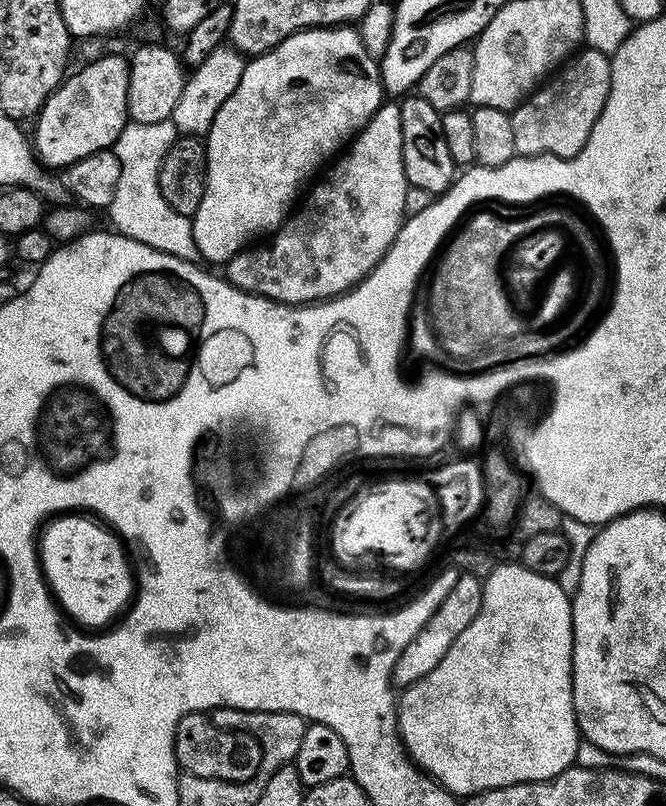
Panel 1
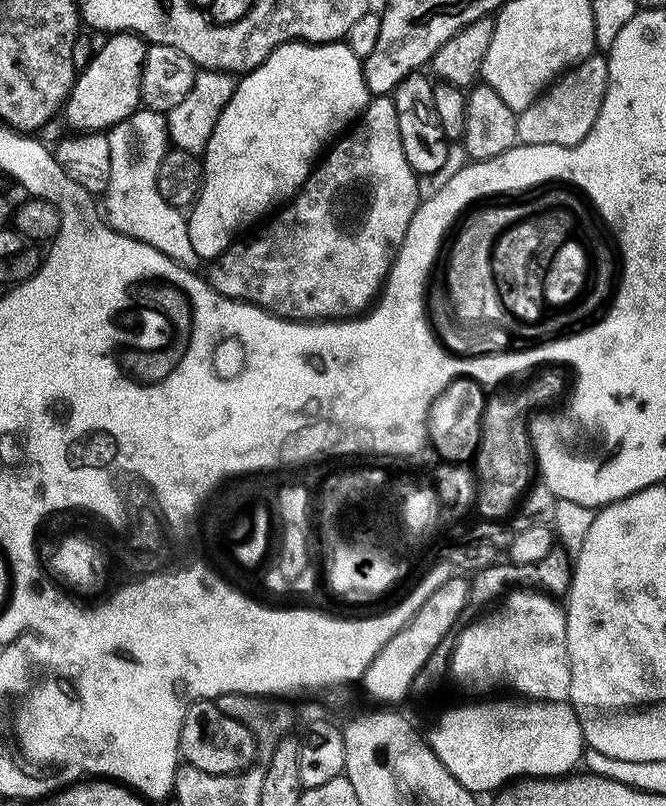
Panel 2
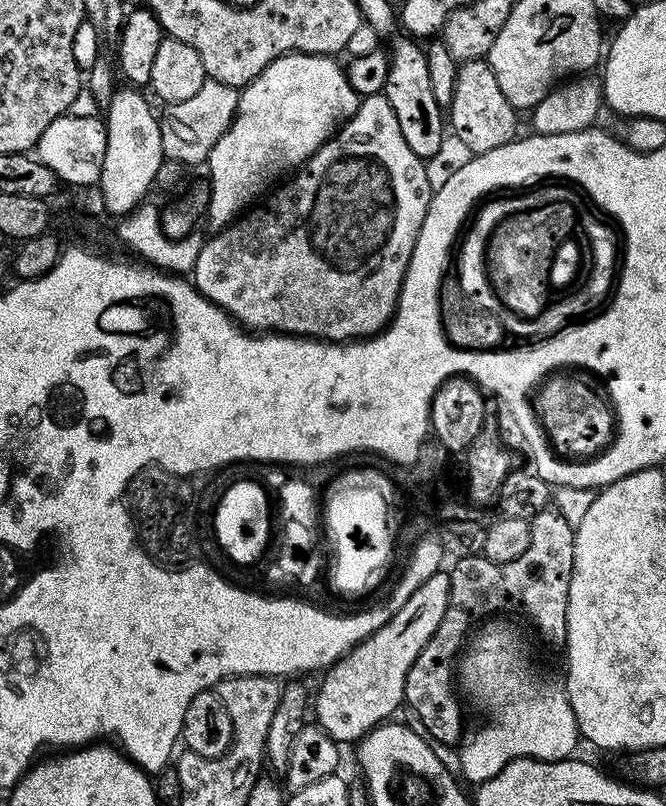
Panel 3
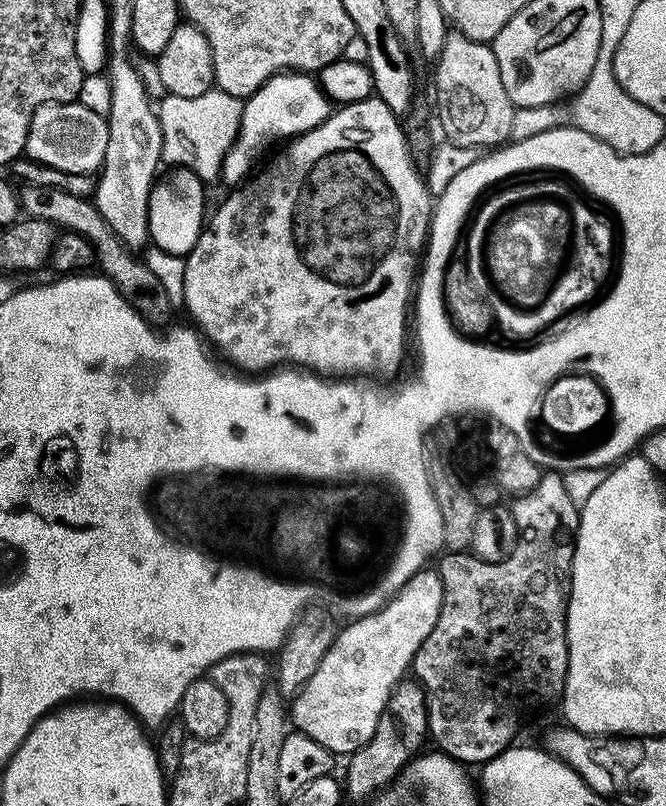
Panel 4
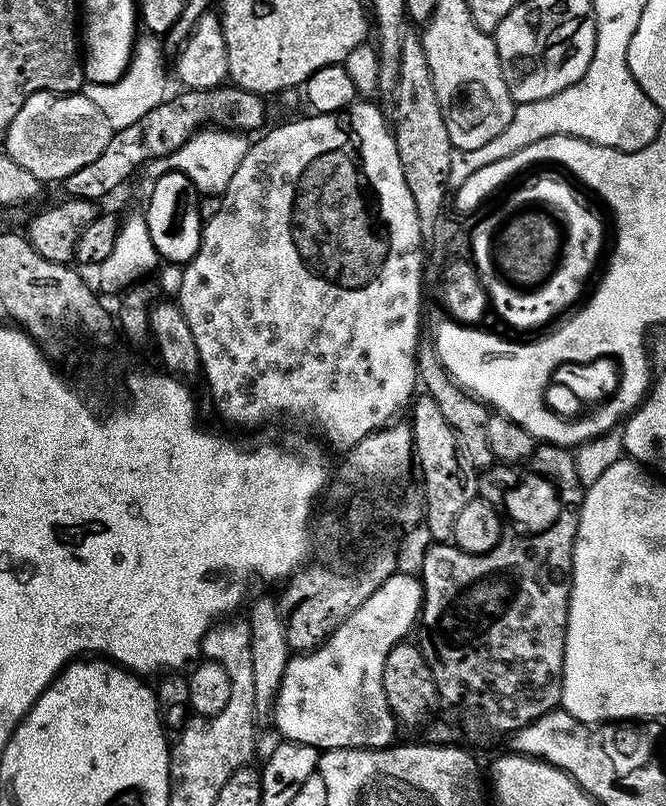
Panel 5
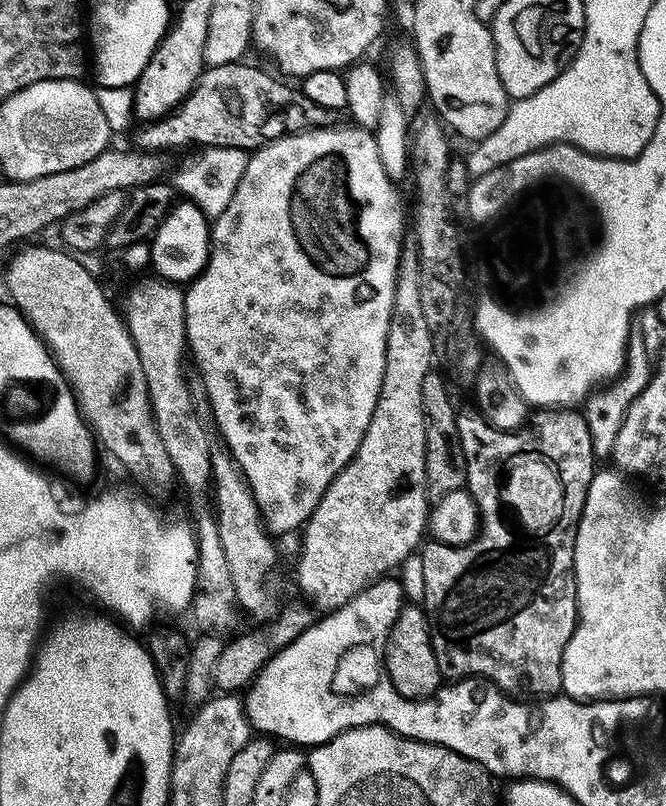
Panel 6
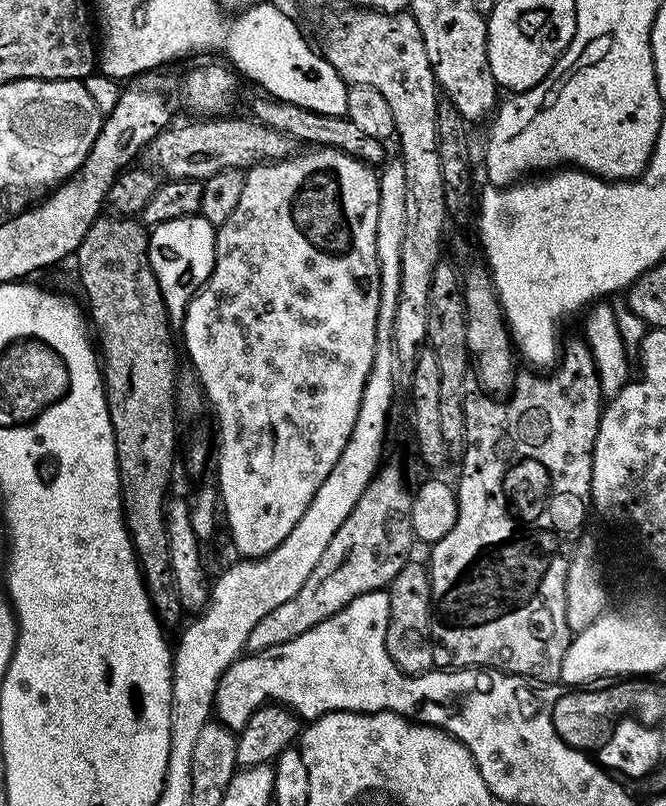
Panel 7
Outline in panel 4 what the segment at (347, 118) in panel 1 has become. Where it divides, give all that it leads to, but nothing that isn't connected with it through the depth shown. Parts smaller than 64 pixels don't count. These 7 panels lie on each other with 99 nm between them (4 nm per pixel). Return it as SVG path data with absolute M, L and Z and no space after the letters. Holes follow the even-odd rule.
M288 70L281 75L272 76L256 93L244 100L240 132L230 150L224 155L219 179L225 180L228 186L243 184L257 167L256 159L271 144L279 145L291 140L293 136L301 136L304 132L314 130L328 115L330 101L324 95L324 89L311 75Z

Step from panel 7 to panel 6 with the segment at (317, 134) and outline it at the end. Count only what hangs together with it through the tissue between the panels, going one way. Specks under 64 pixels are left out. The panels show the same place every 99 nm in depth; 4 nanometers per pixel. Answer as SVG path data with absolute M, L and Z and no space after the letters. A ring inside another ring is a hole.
M237 62L234 64L223 64L222 66L214 66L213 68L205 67L204 72L200 75L200 79L196 81L196 85L192 87L192 93L187 96L175 110L168 113L167 116L159 120L150 120L139 125L140 129L136 132L136 144L135 147L142 152L158 152L161 154L167 153L167 148L188 148L191 144L200 144L201 149L206 148L243 148L245 150L255 150L263 146L263 144L269 144L271 140L277 140L279 136L298 134L299 132L309 132L315 128L331 128L337 123L337 113L331 108L326 106L318 106L318 102L314 102L314 98L310 98L299 87L291 88L288 83L283 79L275 80L268 72L263 72L260 68L255 68L254 65L248 64L249 62Z

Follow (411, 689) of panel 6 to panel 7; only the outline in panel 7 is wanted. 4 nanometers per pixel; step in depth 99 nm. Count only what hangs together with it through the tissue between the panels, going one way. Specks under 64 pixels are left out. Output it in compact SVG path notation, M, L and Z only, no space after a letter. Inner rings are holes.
M415 562L404 565L387 589L390 618L386 626L386 650L390 658L409 676L433 671L436 645L432 639L432 578L427 567Z

